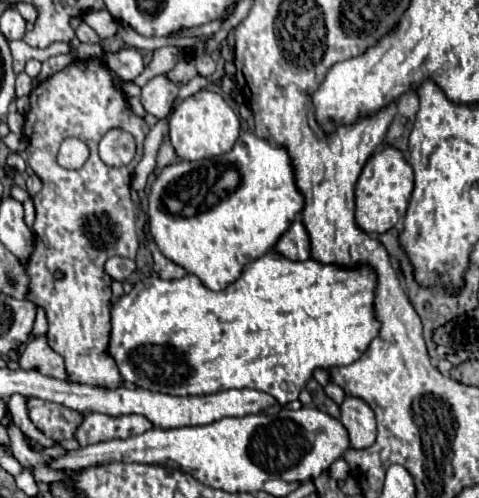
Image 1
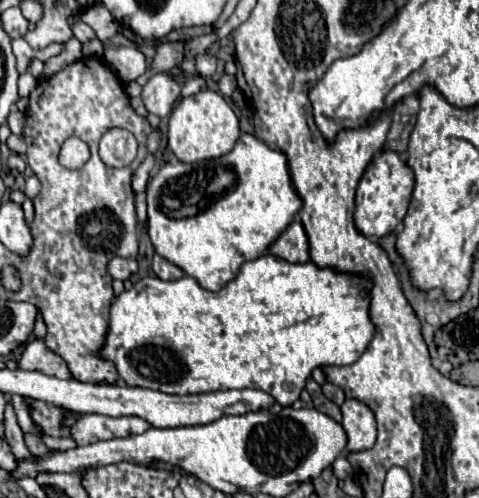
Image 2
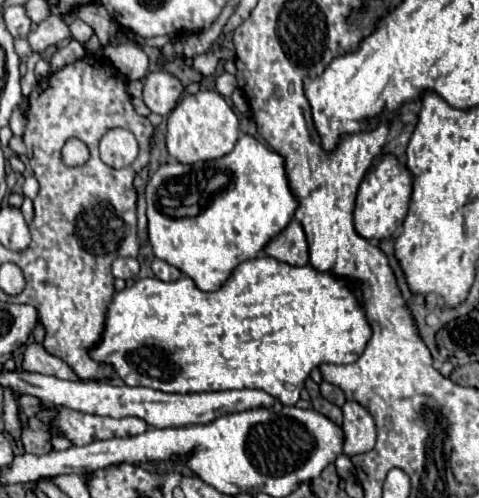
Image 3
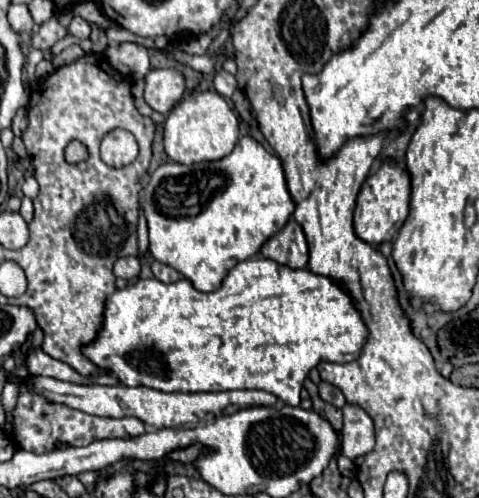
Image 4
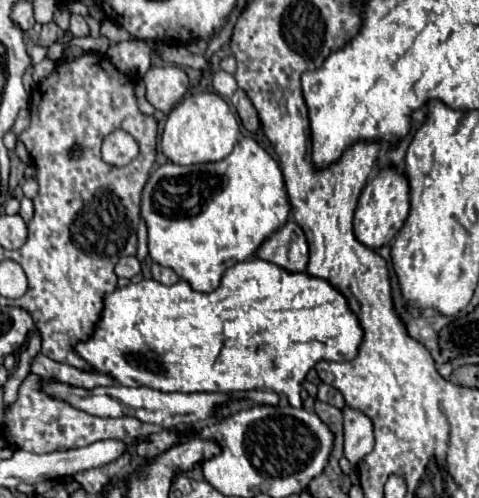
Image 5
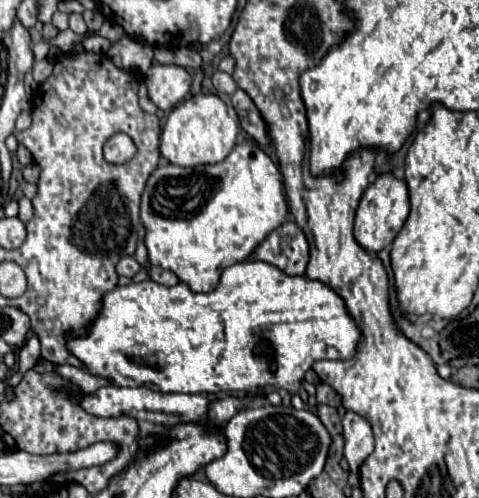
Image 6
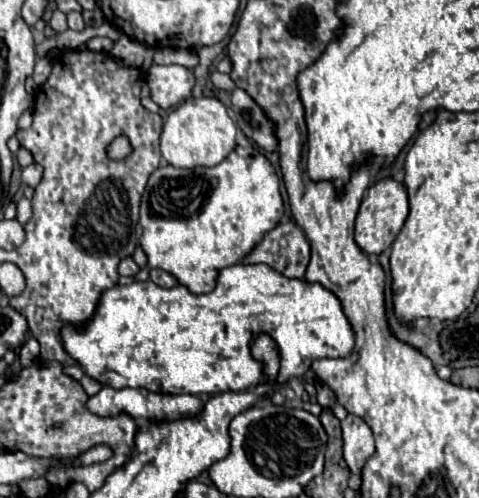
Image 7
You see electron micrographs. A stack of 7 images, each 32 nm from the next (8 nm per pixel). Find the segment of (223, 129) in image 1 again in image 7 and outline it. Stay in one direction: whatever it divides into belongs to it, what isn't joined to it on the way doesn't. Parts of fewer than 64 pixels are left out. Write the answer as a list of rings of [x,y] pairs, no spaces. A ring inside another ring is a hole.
[[[188,98],[176,106],[164,122],[160,136],[160,152],[174,168],[216,166],[236,148],[236,126],[224,104],[216,98]]]

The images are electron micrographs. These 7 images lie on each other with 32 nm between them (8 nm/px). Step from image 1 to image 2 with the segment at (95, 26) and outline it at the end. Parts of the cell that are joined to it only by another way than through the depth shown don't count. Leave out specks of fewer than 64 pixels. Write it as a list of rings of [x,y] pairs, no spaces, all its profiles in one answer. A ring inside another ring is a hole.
[[[102,4],[92,5],[92,8],[84,10],[80,14],[80,19],[94,30],[102,43],[112,38],[119,30],[118,22],[112,18],[110,12]]]

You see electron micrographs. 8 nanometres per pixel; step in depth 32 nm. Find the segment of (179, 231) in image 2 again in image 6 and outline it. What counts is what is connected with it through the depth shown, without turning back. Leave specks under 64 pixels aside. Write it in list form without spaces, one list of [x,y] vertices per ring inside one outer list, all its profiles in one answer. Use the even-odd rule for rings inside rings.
[[[246,140],[246,144],[238,144],[222,162],[212,166],[158,166],[146,182],[140,206],[140,220],[146,230],[144,244],[150,264],[172,270],[180,282],[190,286],[192,292],[212,292],[218,284],[220,272],[232,264],[244,262],[268,236],[268,232],[284,222],[286,212],[288,206],[282,194],[278,166],[260,150],[256,142]]]

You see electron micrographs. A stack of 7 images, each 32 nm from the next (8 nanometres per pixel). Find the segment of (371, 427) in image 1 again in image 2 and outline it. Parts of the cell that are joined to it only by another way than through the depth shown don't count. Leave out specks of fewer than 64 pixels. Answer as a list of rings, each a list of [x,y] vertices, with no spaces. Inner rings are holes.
[[[346,400],[342,404],[342,428],[346,430],[346,452],[370,450],[376,442],[376,422],[370,408],[358,400]]]

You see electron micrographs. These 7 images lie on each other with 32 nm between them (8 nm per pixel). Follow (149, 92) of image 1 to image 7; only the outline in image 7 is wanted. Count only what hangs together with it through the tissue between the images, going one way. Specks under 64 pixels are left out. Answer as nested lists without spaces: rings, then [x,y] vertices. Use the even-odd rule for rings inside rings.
[[[172,64],[172,66],[150,66],[148,70],[148,86],[152,90],[152,100],[164,108],[172,110],[180,102],[192,96],[192,88],[196,84],[196,76],[192,70]]]

